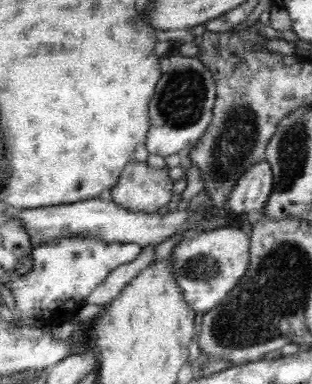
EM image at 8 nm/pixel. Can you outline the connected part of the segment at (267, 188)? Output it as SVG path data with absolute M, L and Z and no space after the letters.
M259 162L253 164L235 184L229 200L227 212L249 214L261 212L273 194L273 168L271 164Z

